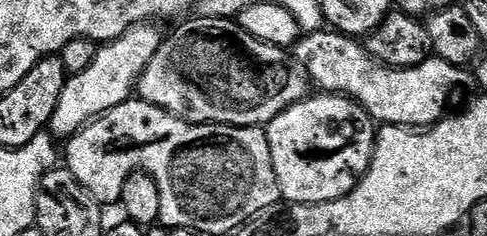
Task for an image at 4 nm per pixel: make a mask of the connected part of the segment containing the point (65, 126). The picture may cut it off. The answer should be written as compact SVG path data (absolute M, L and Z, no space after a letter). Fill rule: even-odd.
M136 24L132 30L125 31L121 37L114 38L113 41L100 45L97 52L97 60L93 60L93 64L89 64L89 68L85 68L85 72L77 72L68 77L65 88L61 92L61 100L57 100L57 112L53 112L49 127L50 133L56 139L70 140L88 122L95 121L106 110L117 108L117 104L121 104L132 97L139 78L149 64L149 60L153 60L153 56L157 56L157 48L164 40L164 35L162 33L159 34L159 30L155 26L158 25Z

